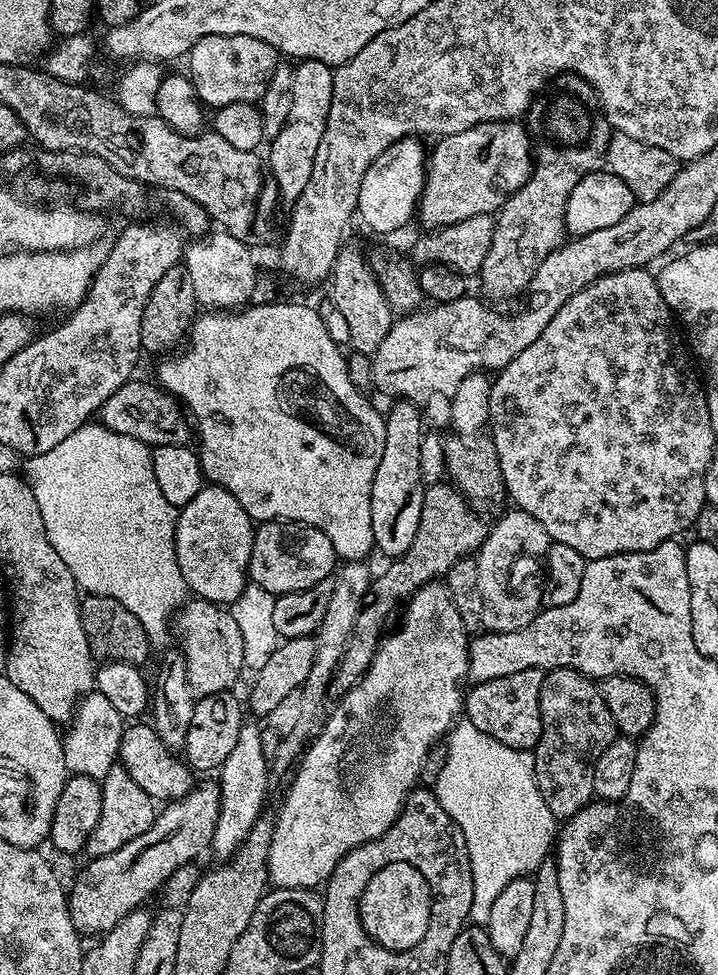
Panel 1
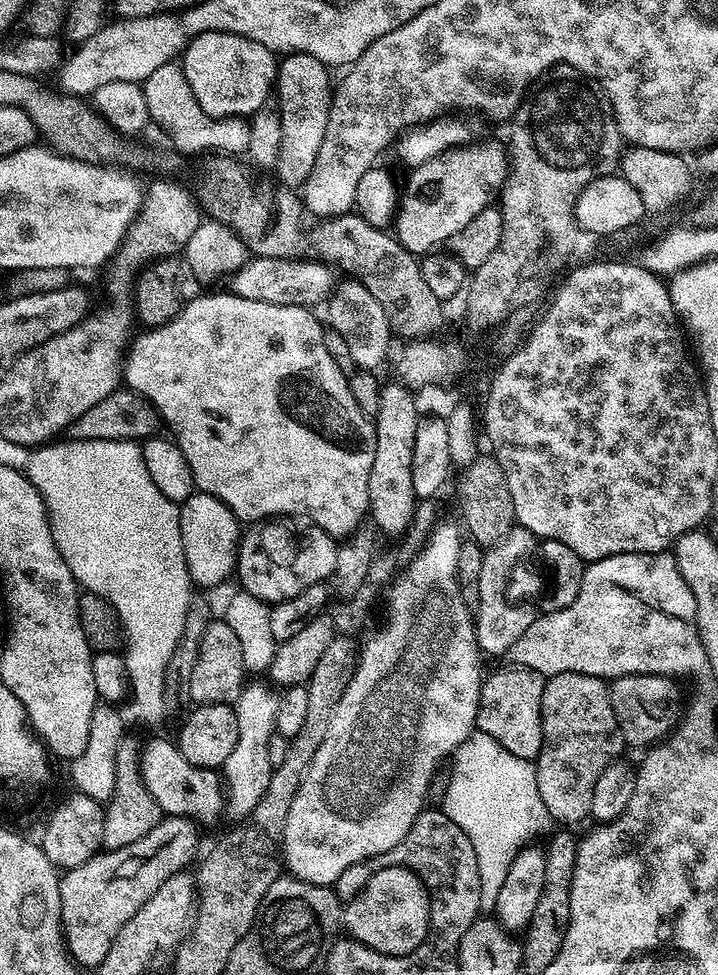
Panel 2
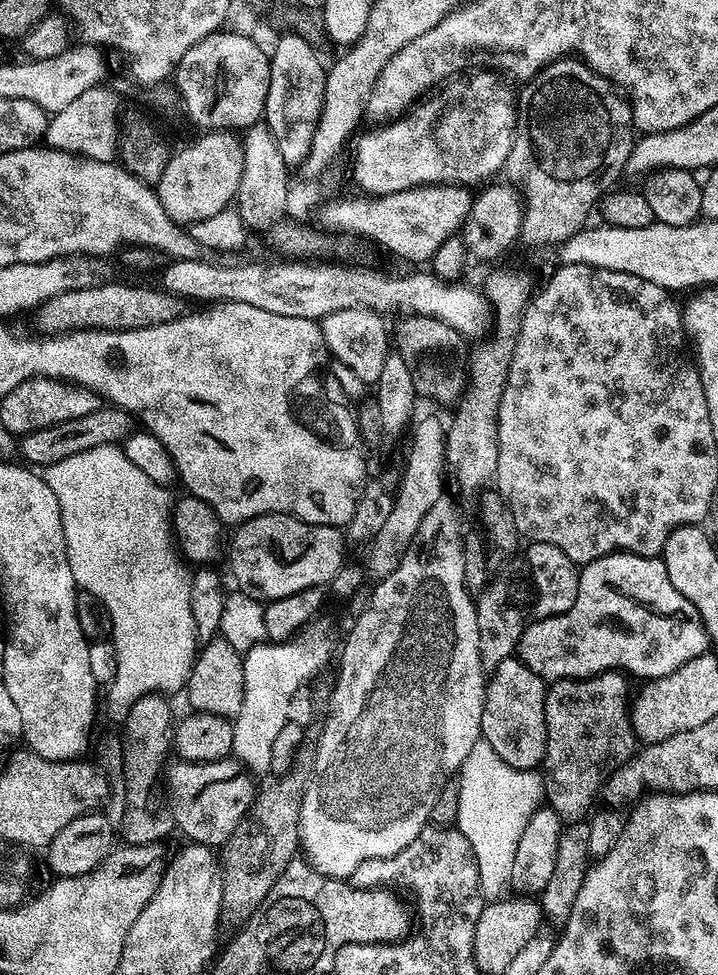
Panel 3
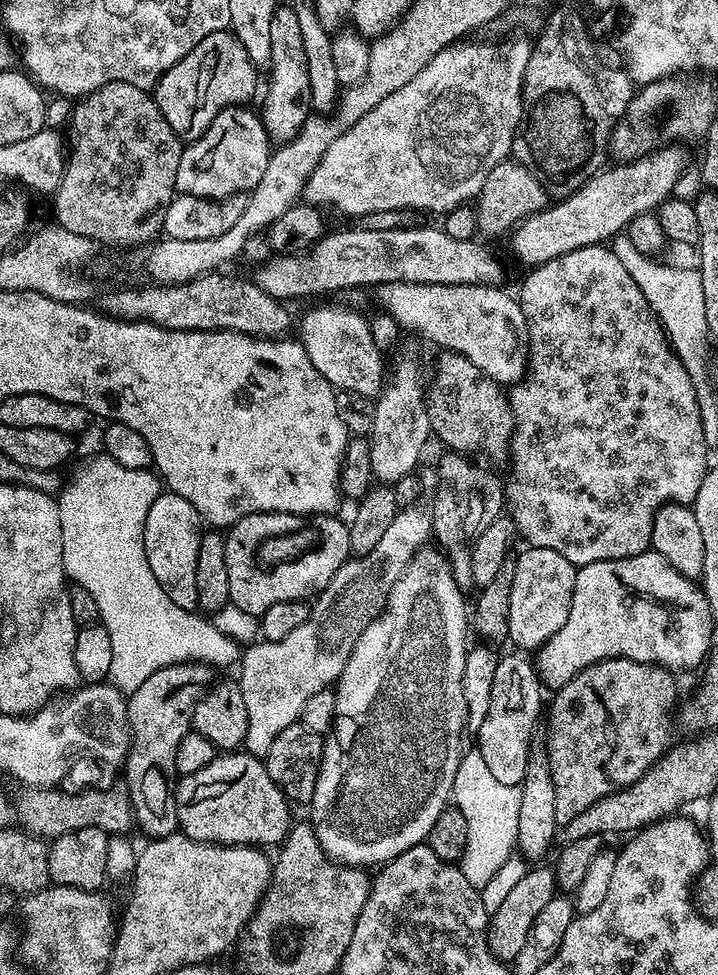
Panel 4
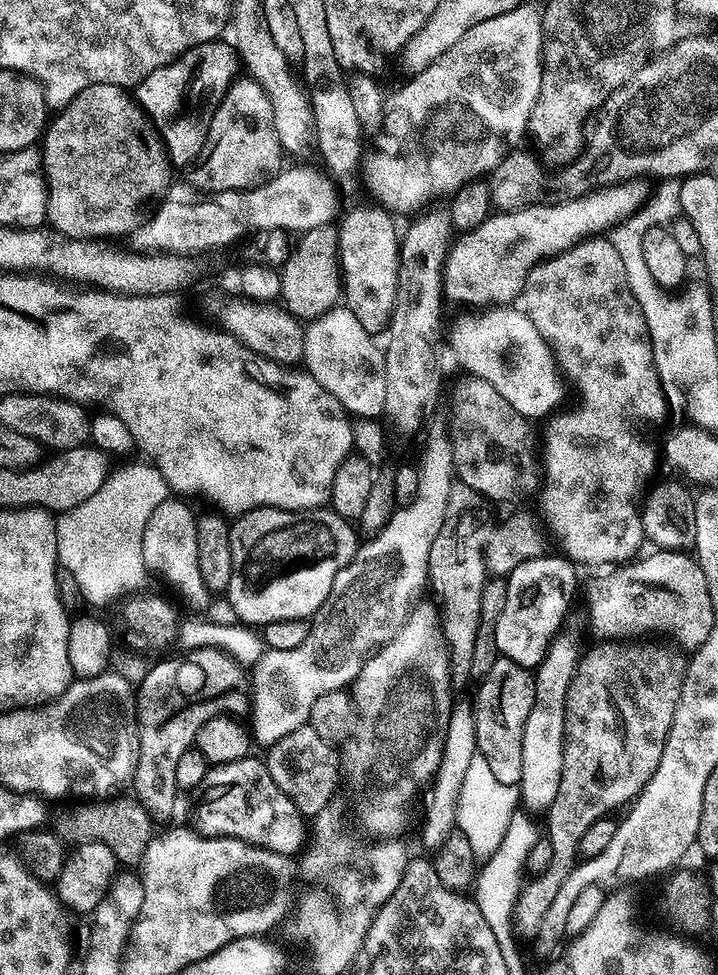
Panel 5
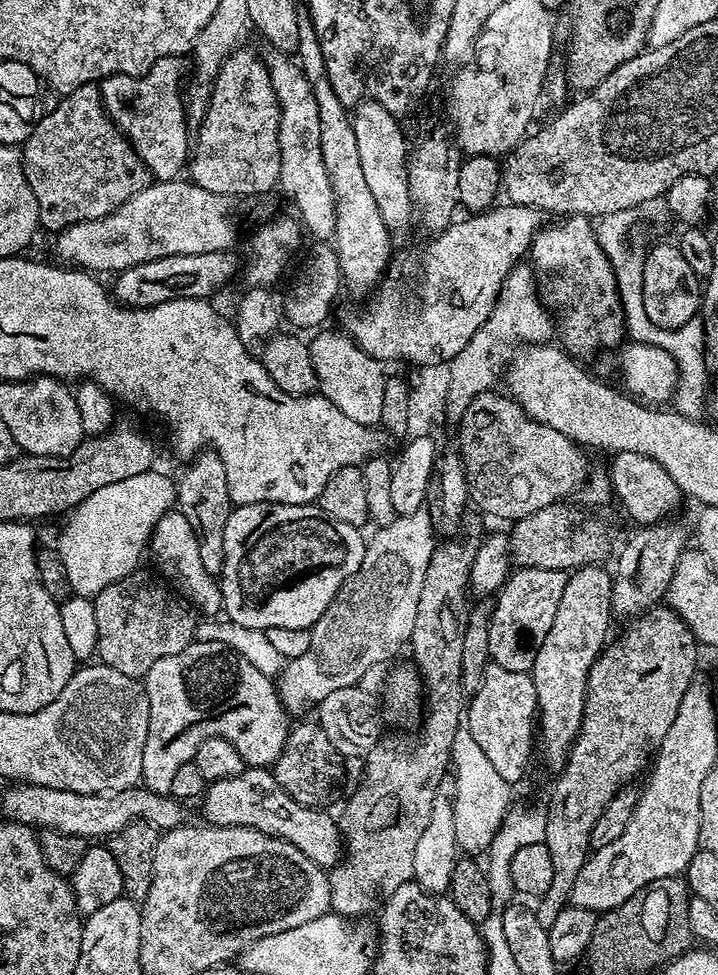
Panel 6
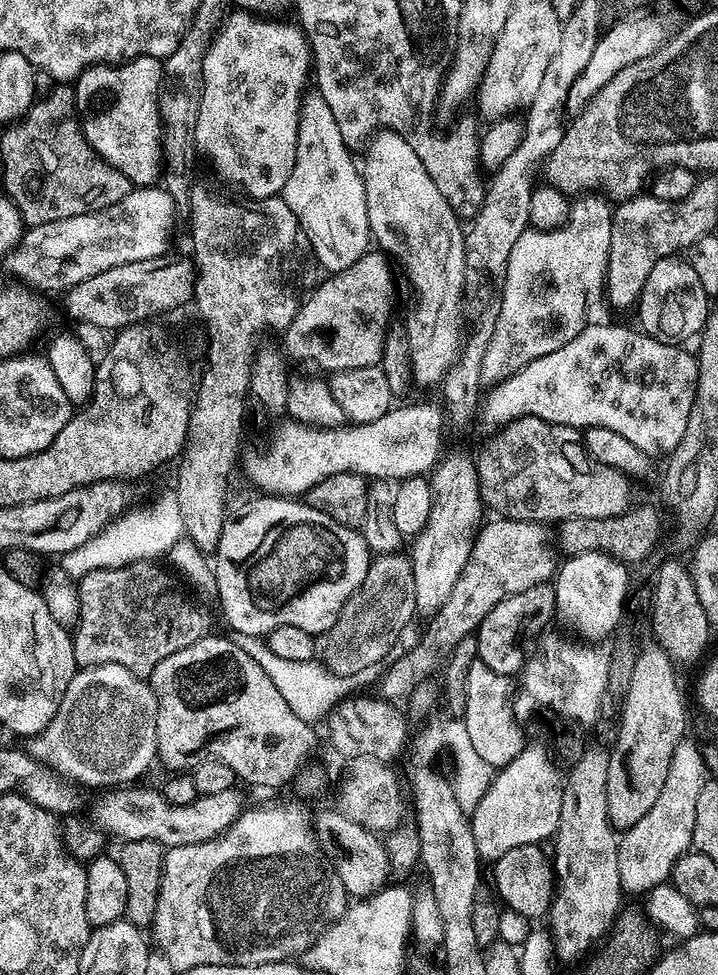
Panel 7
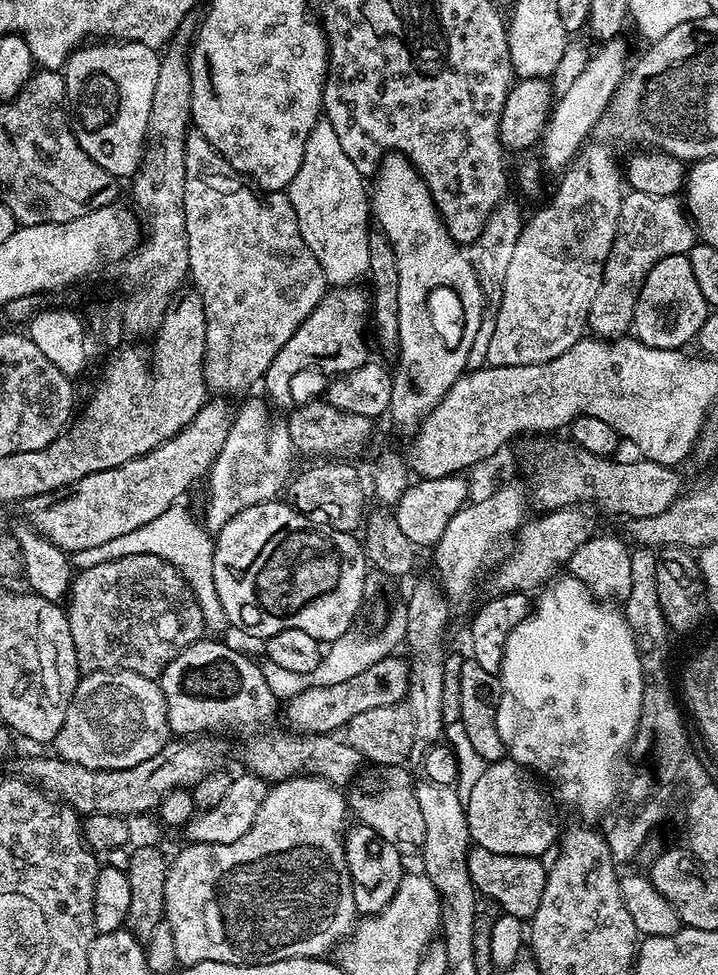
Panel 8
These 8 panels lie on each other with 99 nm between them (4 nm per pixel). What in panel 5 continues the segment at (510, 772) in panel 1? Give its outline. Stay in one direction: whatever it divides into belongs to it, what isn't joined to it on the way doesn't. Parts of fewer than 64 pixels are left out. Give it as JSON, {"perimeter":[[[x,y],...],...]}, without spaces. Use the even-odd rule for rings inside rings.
{"perimeter":[[[477,754],[467,767],[468,780],[463,779],[460,793],[457,798],[457,812],[455,827],[466,836],[476,858],[487,858],[494,854],[506,835],[506,828],[510,824],[511,816],[518,811],[520,794],[515,784],[498,782],[490,770],[484,768],[486,758]]]}

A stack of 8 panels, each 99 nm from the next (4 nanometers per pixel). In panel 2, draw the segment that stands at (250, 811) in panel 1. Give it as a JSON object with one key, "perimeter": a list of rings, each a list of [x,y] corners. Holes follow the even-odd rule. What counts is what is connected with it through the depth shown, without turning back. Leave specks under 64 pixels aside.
{"perimeter":[[[245,683],[240,699],[234,705],[238,718],[238,743],[234,745],[234,754],[226,758],[222,776],[226,781],[226,804],[236,818],[247,816],[250,810],[254,810],[254,806],[258,806],[258,798],[266,794],[266,786],[270,786],[272,777],[269,739],[277,733],[280,698],[277,689],[271,683],[265,683]]]}

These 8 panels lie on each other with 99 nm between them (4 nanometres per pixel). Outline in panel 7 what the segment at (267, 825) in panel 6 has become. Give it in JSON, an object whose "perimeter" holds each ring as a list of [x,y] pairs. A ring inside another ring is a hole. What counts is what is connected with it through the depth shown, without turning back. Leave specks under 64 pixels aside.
{"perimeter":[[[331,810],[317,814],[314,835],[320,844],[321,852],[332,861],[338,878],[342,878],[342,886],[347,890],[349,897],[373,896],[385,887],[386,878],[390,876],[388,851],[376,832],[362,827],[358,822],[352,822],[337,810]]]}

